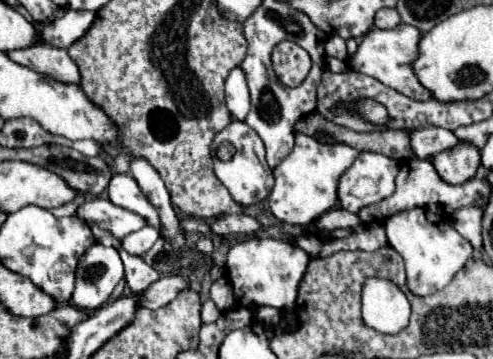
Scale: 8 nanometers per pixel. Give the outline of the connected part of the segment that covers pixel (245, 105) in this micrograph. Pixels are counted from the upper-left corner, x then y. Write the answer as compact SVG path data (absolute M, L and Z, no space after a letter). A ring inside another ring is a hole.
M237 66L231 70L229 78L225 80L225 102L229 112L237 118L237 120L245 120L251 102L249 102L249 88L247 88L247 80L243 70Z

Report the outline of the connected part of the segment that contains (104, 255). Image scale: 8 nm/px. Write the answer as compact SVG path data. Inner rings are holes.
M95 242L85 254L79 256L79 264L75 268L77 284L71 302L83 310L101 308L117 282L123 278L123 262L119 252L113 246L103 246Z

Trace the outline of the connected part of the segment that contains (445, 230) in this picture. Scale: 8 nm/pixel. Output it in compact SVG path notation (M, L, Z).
M423 208L405 210L389 216L385 220L385 228L389 246L395 248L405 260L407 286L415 296L429 296L445 288L473 256L473 246L449 224L447 218L431 214Z

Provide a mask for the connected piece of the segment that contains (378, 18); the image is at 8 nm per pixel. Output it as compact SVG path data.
M383 8L375 14L375 26L377 28L395 28L399 24L399 16L395 8Z

